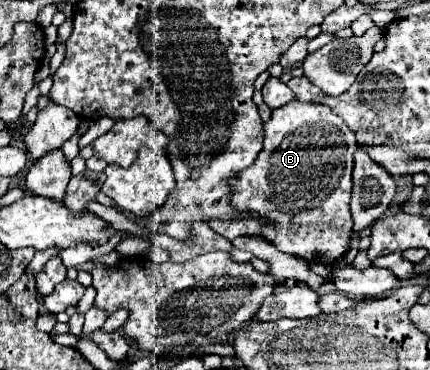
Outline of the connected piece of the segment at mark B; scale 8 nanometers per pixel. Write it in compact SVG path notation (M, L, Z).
M294 99L288 107L272 111L268 123L264 123L264 149L258 153L254 165L236 173L230 185L230 205L238 213L252 213L252 219L210 219L210 227L228 241L240 235L258 235L282 253L290 253L308 263L334 265L350 251L352 239L352 155L358 149L354 131L328 107L318 103L304 103Z

